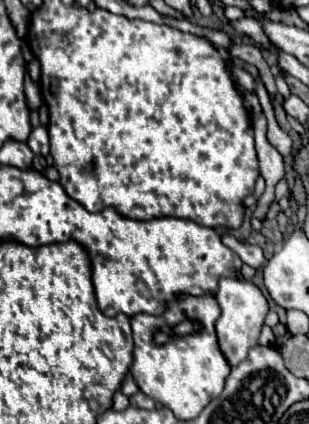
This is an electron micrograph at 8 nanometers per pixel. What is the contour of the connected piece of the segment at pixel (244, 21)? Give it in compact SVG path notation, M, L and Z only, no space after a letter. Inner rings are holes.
M241 18L241 20L233 22L233 28L235 28L237 32L241 32L241 34L247 34L247 36L253 38L255 42L259 42L261 46L269 46L265 32L259 28L259 20L255 20L255 18Z

